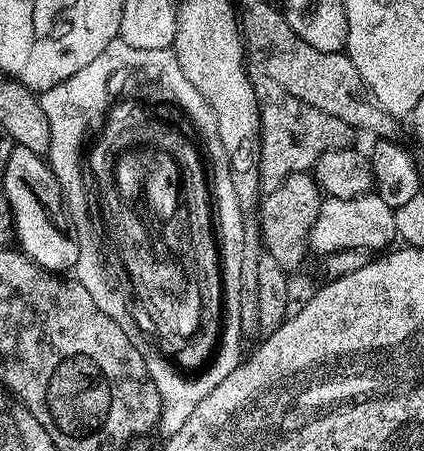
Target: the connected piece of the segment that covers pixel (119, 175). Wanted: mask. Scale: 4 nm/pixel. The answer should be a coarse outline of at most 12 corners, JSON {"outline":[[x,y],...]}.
{"outline":[[124,100],[92,150],[131,293],[209,361],[222,275],[201,151]]}

